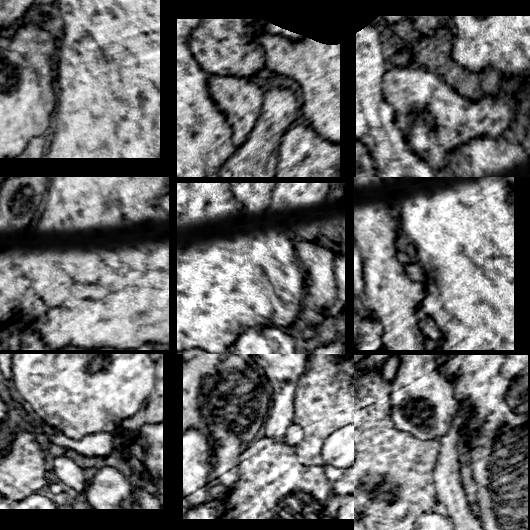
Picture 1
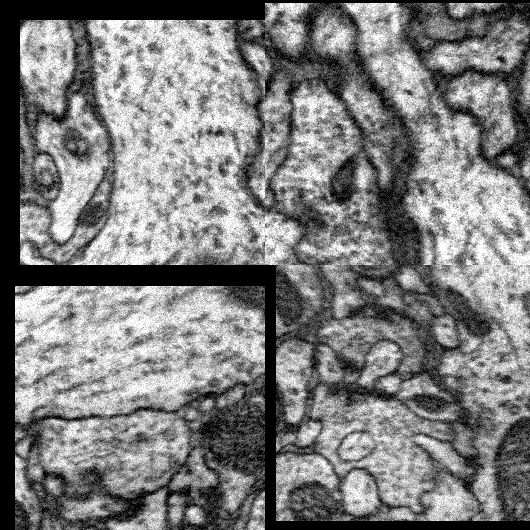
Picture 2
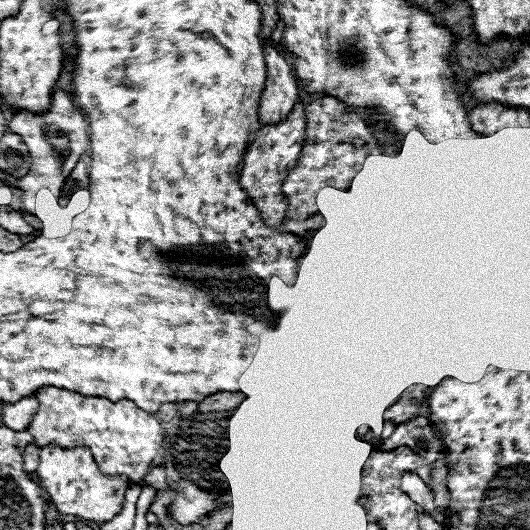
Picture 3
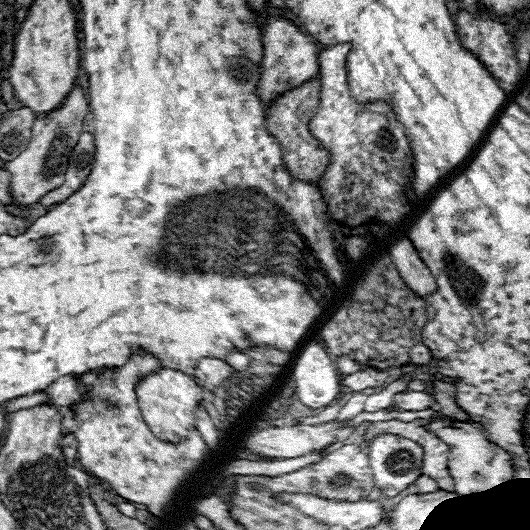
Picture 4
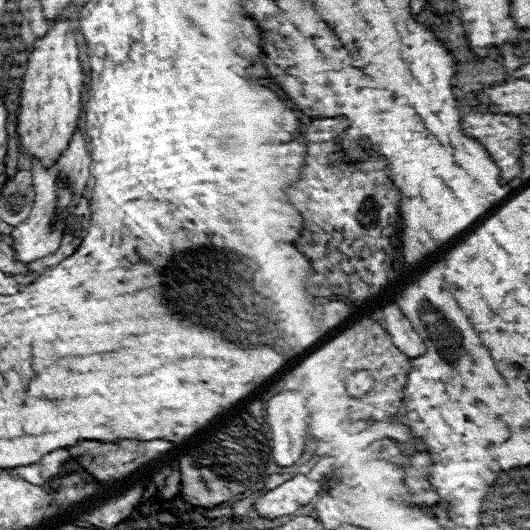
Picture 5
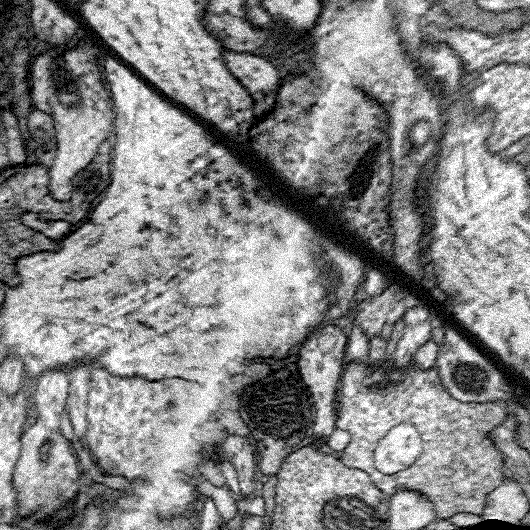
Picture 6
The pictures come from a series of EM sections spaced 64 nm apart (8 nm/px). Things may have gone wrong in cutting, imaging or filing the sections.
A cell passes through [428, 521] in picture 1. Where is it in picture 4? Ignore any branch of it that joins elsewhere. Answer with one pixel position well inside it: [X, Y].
[482, 467]

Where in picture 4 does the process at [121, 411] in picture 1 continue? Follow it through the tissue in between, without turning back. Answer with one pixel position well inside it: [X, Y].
[165, 404]

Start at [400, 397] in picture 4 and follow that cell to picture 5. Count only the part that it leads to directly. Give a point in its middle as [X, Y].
[386, 476]

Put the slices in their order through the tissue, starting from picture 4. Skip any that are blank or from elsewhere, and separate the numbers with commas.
4, 5, 3, 2, 6, 1

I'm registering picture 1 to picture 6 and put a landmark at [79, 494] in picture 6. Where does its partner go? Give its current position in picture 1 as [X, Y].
[18, 440]

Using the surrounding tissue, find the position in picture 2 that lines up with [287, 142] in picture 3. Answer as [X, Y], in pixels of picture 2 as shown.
[272, 131]

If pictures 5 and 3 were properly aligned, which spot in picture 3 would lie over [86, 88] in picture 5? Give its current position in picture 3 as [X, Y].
[68, 65]

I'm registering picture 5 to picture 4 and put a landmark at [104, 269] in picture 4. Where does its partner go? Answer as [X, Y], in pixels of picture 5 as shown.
[90, 334]

